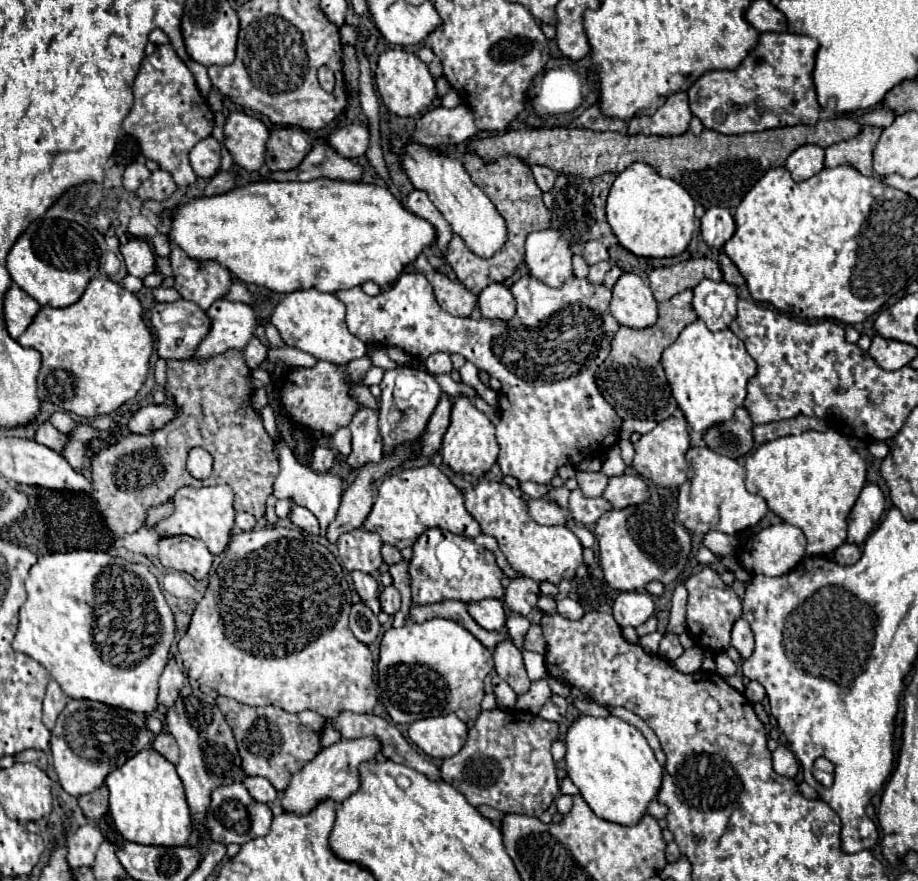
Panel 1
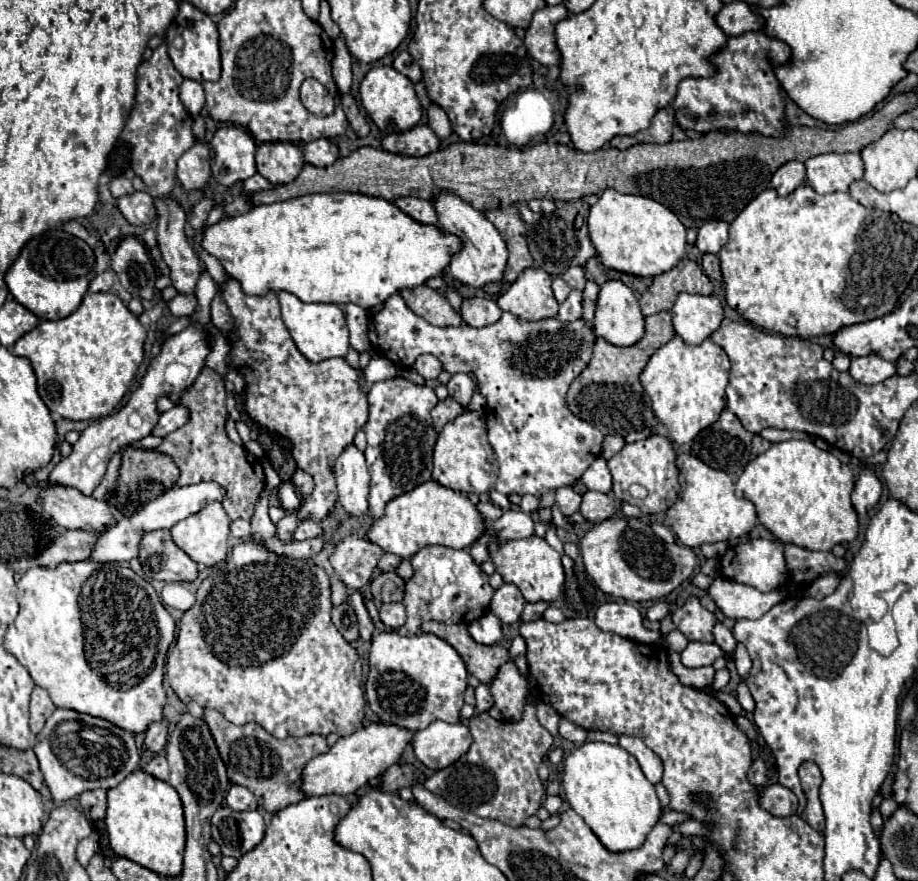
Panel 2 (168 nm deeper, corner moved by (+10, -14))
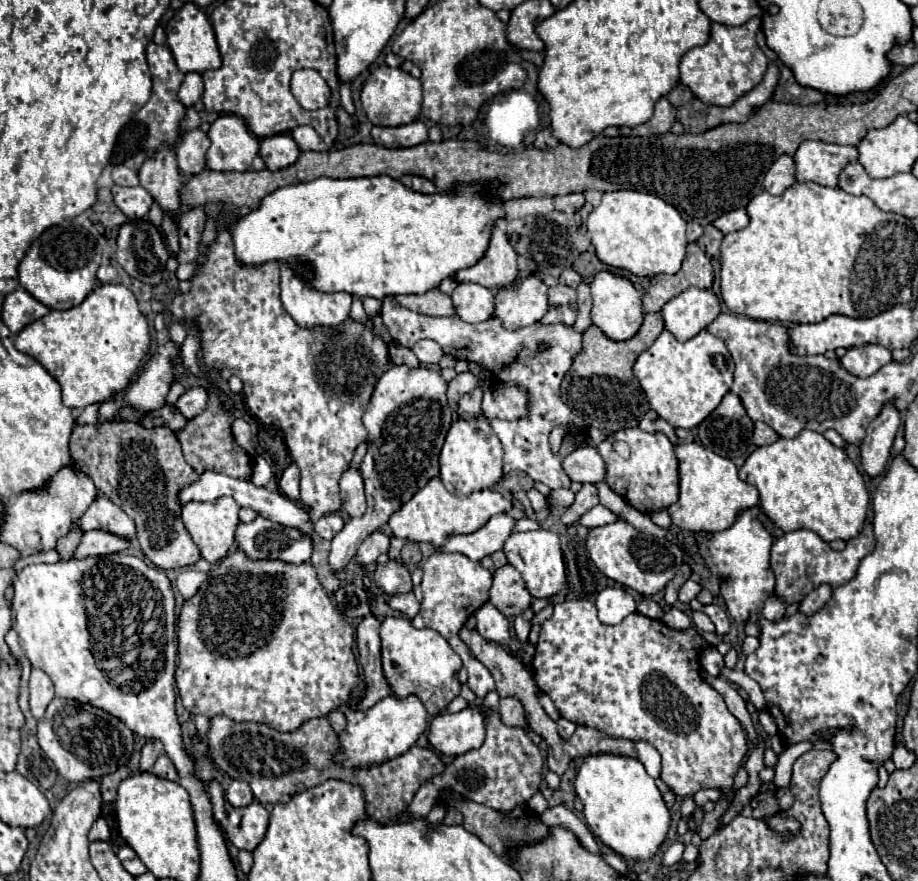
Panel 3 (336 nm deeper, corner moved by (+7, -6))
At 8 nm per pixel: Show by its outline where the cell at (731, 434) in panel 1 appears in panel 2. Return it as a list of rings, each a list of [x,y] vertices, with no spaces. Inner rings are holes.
[[[723,409],[721,417],[695,437],[693,453],[709,467],[737,479],[749,463],[751,439],[753,435],[743,429],[737,415]]]

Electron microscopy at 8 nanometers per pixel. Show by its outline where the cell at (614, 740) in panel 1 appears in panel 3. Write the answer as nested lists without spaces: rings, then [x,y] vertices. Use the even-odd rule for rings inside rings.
[[[614,753],[586,755],[576,771],[574,789],[584,805],[588,829],[612,851],[634,861],[650,859],[658,851],[670,825],[670,811],[638,759]]]

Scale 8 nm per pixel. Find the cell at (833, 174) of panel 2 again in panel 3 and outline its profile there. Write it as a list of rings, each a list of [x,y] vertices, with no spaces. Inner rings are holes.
[[[804,141],[796,155],[796,181],[814,181],[826,187],[838,187],[842,169],[858,161],[858,149],[852,145],[834,145],[824,141]]]

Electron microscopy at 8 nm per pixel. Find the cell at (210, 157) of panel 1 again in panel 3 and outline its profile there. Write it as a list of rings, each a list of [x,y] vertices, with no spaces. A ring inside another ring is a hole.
[[[192,129],[186,133],[182,143],[176,149],[178,167],[186,175],[198,175],[206,169],[206,153],[210,147],[210,139],[204,131]]]

